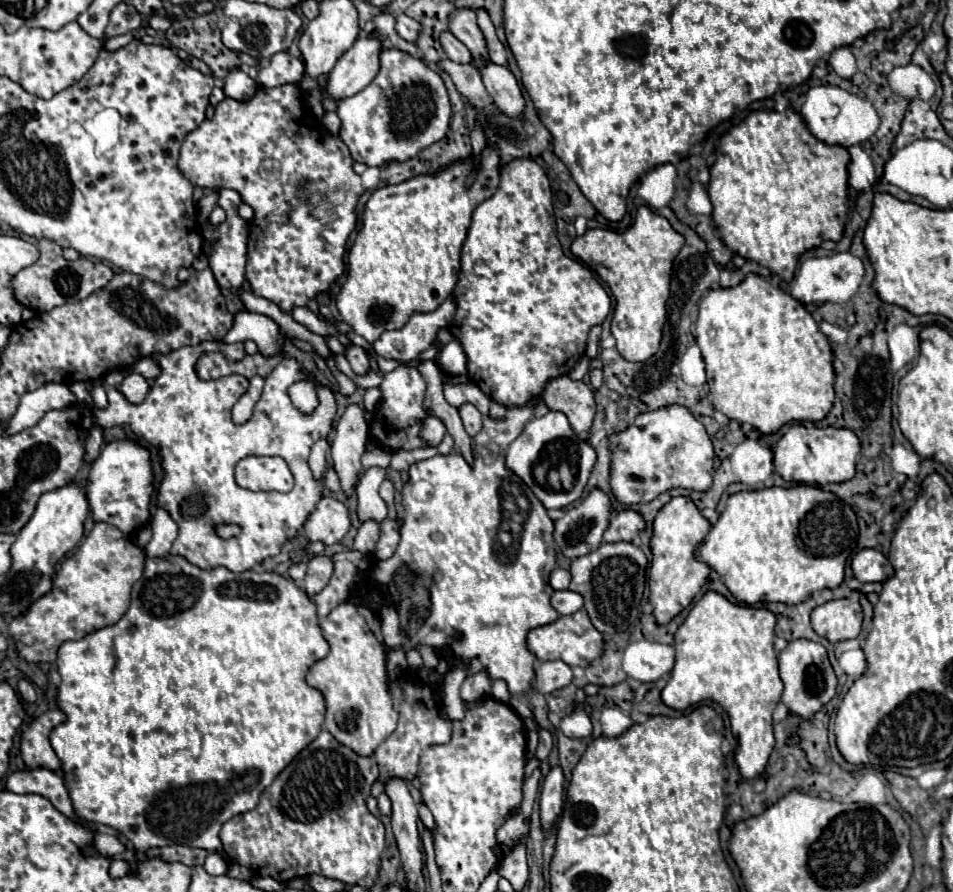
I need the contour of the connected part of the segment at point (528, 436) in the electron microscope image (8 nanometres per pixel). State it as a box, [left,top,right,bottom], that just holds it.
[507,412,595,510]

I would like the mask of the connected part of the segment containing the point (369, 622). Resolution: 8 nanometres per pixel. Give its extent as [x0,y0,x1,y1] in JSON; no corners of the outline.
[305,602,397,756]

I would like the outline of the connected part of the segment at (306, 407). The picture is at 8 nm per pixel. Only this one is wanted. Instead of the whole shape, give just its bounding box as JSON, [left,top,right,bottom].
[289,378,319,414]

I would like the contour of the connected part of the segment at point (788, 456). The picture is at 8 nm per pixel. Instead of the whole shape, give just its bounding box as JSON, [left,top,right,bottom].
[773,424,859,486]

